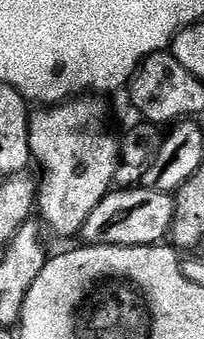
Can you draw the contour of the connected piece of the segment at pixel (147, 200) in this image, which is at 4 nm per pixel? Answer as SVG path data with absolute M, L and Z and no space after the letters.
M137 187L138 189L118 189L106 194L106 198L99 203L88 215L82 225L81 240L87 245L115 245L116 247L140 247L141 245L161 245L167 240L170 224L174 218L174 199L171 194L161 193L155 189Z

